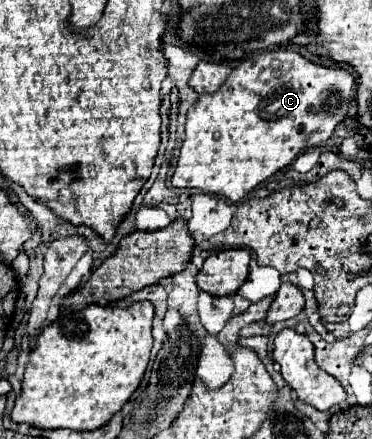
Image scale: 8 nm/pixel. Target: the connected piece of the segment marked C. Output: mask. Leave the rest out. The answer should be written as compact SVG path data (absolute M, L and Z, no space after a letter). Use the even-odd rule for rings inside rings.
M273 50L273 52L251 54L247 60L243 60L239 64L239 68L233 68L233 72L229 74L229 78L225 80L225 84L221 84L221 88L217 92L213 92L213 94L201 94L199 100L189 108L189 112L187 112L187 124L185 124L185 140L183 140L183 146L181 146L181 152L179 152L179 160L177 160L177 166L175 166L171 184L175 188L197 188L197 190L203 190L203 192L209 192L209 194L219 194L219 196L225 196L227 200L231 200L235 204L245 194L249 194L257 184L261 184L263 180L267 180L269 176L273 176L281 168L289 166L301 152L305 152L307 148L321 146L325 140L329 140L333 136L335 126L347 116L349 102L353 100L353 96L355 96L355 78L347 70L325 68L325 66L313 64L313 62L305 60L301 54L289 52L289 50Z

